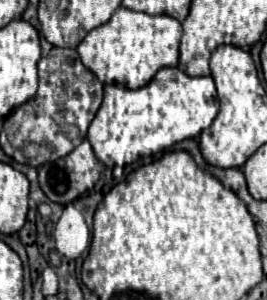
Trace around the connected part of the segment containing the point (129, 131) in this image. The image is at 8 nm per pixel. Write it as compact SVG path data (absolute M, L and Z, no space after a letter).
M164 67L152 77L152 81L148 85L134 89L134 91L118 87L118 85L105 85L104 101L88 127L86 139L90 141L96 157L104 165L108 165L108 167L128 165L140 157L154 155L158 151L172 147L174 143L200 135L202 129L206 129L212 123L216 113L218 113L218 95L216 95L216 85L214 85L212 77L190 77L184 71L180 71L178 67Z

